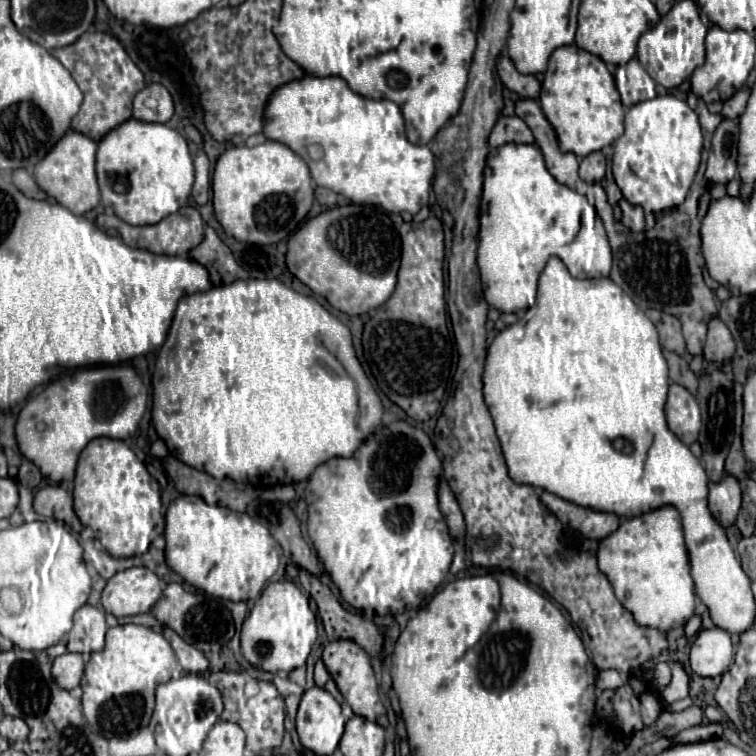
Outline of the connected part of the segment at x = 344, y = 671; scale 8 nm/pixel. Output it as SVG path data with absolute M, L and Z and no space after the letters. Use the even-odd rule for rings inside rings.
M334 640L324 648L322 660L324 660L326 670L334 678L338 690L342 692L346 702L352 706L354 714L364 716L368 720L376 720L374 706L376 706L378 698L380 698L380 692L378 692L378 682L376 682L374 668L370 664L370 656L358 644L354 644L352 640Z

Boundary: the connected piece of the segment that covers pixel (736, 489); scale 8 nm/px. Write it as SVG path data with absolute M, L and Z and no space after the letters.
M724 474L720 482L708 484L708 506L712 516L726 528L734 524L742 502L742 488L736 476Z

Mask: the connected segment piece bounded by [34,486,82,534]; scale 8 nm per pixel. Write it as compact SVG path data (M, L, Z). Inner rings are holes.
M46 486L34 496L34 510L42 516L50 516L64 522L72 532L80 532L82 524L72 510L72 496L60 486Z

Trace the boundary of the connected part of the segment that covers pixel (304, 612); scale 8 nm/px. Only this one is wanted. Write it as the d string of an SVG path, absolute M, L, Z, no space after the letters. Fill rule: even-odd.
M290 580L272 582L266 586L262 596L256 600L254 608L244 620L240 642L244 658L266 672L290 672L306 664L312 644L318 638L316 616L308 606L308 598Z

